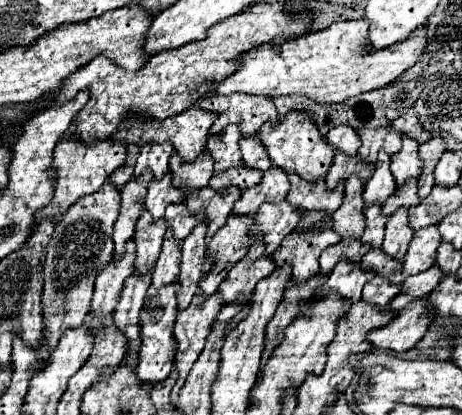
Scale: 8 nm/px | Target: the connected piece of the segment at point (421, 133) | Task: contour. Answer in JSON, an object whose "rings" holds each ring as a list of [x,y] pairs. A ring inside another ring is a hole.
{"rings":[[[413,108],[407,110],[403,116],[399,116],[391,126],[401,130],[403,134],[409,134],[411,138],[417,138],[419,144],[429,140],[429,132],[425,132],[425,128],[419,126],[419,118],[417,118],[417,112]]]}

